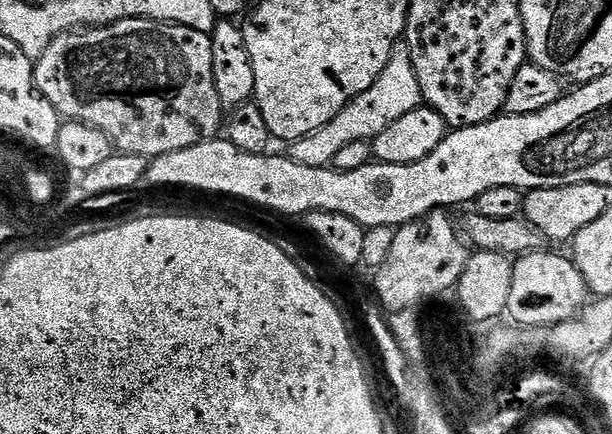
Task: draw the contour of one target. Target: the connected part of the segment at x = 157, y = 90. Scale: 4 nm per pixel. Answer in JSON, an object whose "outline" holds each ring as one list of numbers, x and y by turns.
{"outline":[[122,19,116,23,106,23,103,27,80,27,52,39,51,44,34,60,34,64,35,89,42,98,49,101,49,105,53,105,53,109,57,109,59,116,72,123,84,123,101,129,101,133,111,138,112,148,124,155,142,155,150,161,156,155,173,153,177,149,189,149,205,139,216,138,225,123,225,108,219,100,217,85,213,85,213,45,211,36,206,31,182,27,180,23,161,23,154,19]]}

